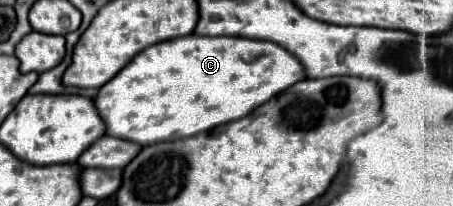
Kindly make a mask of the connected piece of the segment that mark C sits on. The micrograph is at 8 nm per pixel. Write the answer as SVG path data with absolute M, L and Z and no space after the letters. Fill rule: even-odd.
M182 36L166 42L158 42L142 50L128 66L124 66L110 82L106 82L98 96L96 108L106 122L106 134L132 140L140 146L148 146L164 140L188 138L220 124L248 116L270 98L278 96L292 84L304 80L304 66L280 44L268 40L236 38L236 36Z

